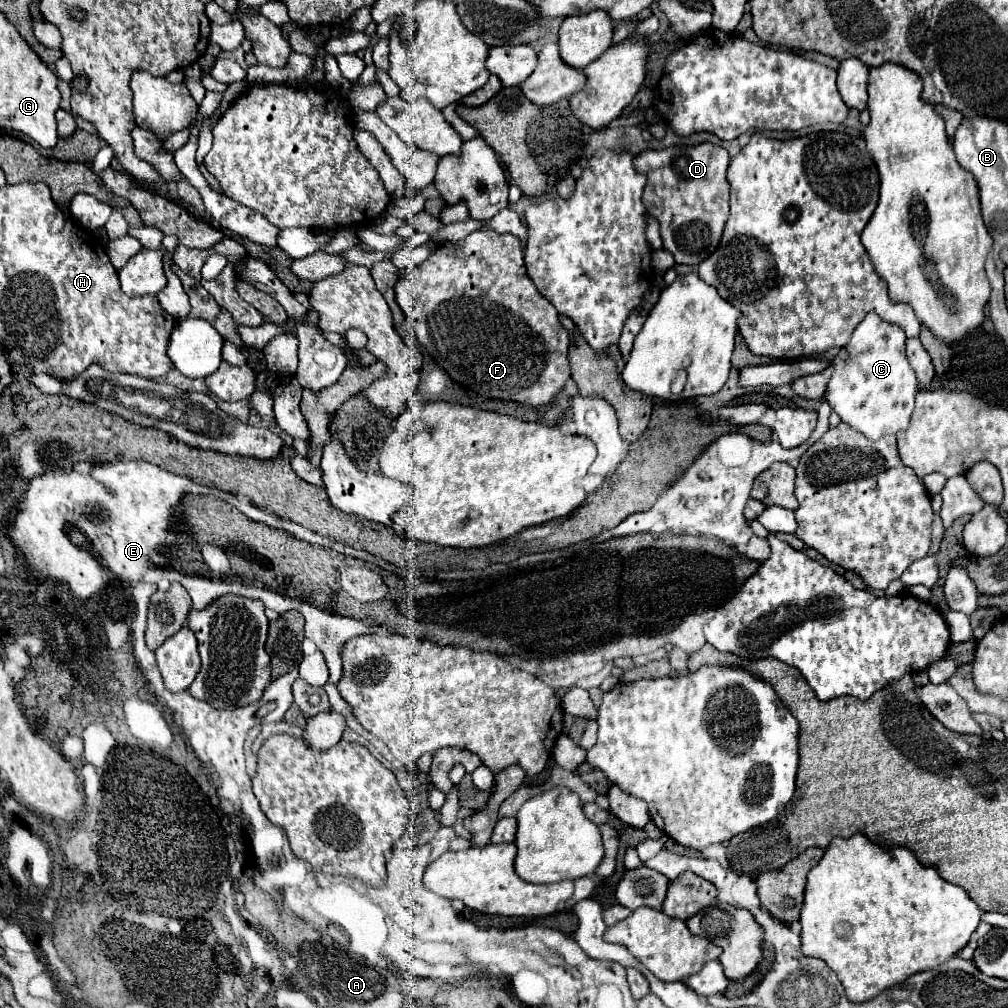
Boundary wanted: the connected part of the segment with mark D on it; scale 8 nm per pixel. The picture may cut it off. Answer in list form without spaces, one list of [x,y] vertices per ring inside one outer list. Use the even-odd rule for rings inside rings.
[[[711,143],[645,151],[635,157],[635,167],[647,173],[643,201],[659,221],[663,249],[675,257],[675,263],[697,267],[717,249],[729,215],[729,183],[725,179],[727,165],[727,151]]]

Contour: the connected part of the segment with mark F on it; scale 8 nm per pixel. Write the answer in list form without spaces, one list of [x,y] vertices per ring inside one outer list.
[[[481,227],[477,231],[473,231],[469,237],[455,241],[455,243],[443,243],[439,245],[421,265],[413,267],[411,271],[407,271],[395,285],[395,299],[401,305],[403,313],[405,313],[405,323],[411,327],[415,339],[427,349],[427,353],[441,365],[441,369],[459,385],[485,395],[489,399],[501,399],[501,401],[515,401],[515,403],[527,403],[531,407],[547,407],[555,401],[557,393],[563,389],[563,385],[567,383],[567,379],[571,377],[571,367],[567,361],[567,353],[569,353],[569,333],[565,331],[565,327],[559,321],[559,313],[557,309],[543,297],[539,295],[539,291],[535,289],[533,281],[529,281],[529,277],[525,277],[525,269],[523,269],[523,249],[521,249],[521,241],[511,235],[511,233],[497,233],[489,227]]]

